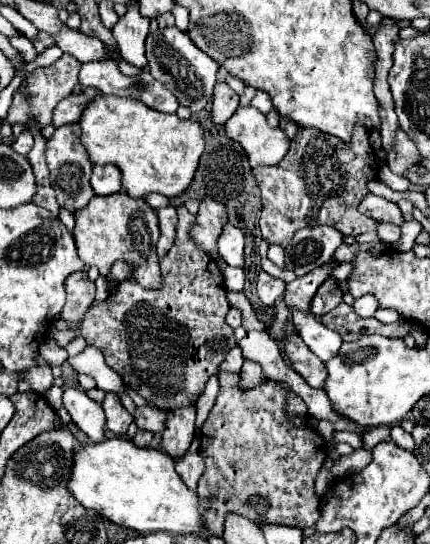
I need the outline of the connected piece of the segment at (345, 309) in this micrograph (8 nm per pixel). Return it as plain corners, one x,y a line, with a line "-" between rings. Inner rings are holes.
341,302
335,310
319,318
327,328
341,334
343,342
355,342
361,336
381,334
381,336
405,336
411,328
411,322
397,322
397,324
383,324
377,318
361,318
353,306

